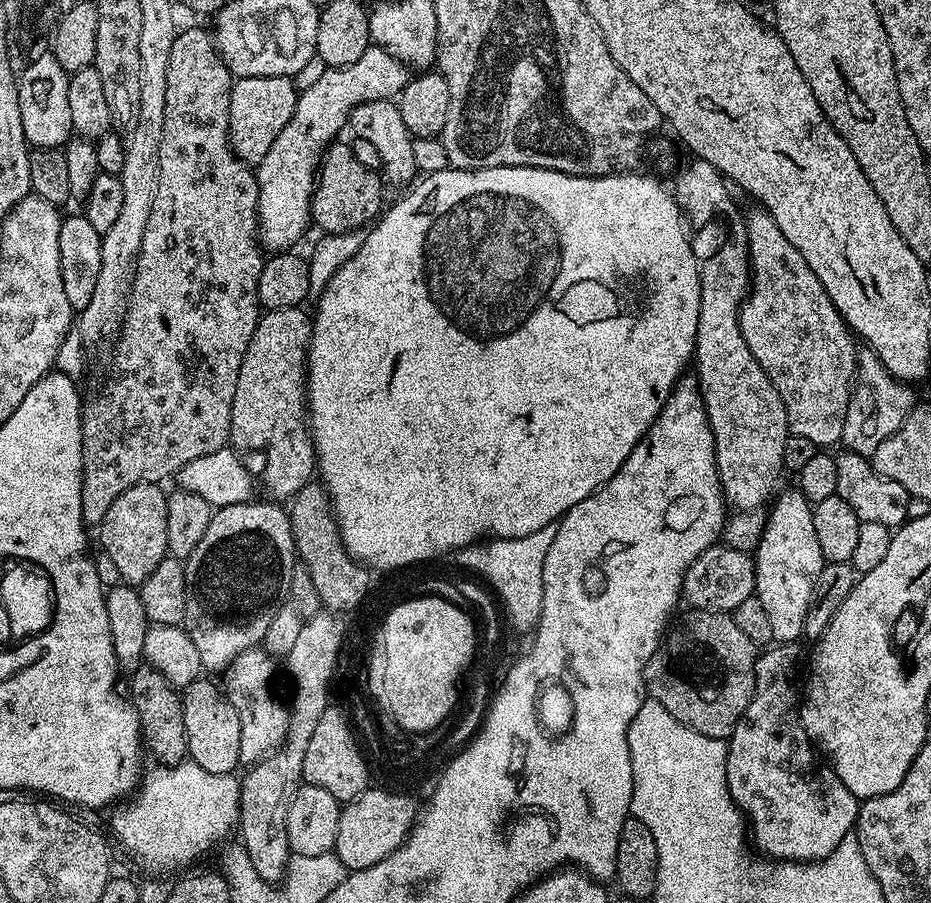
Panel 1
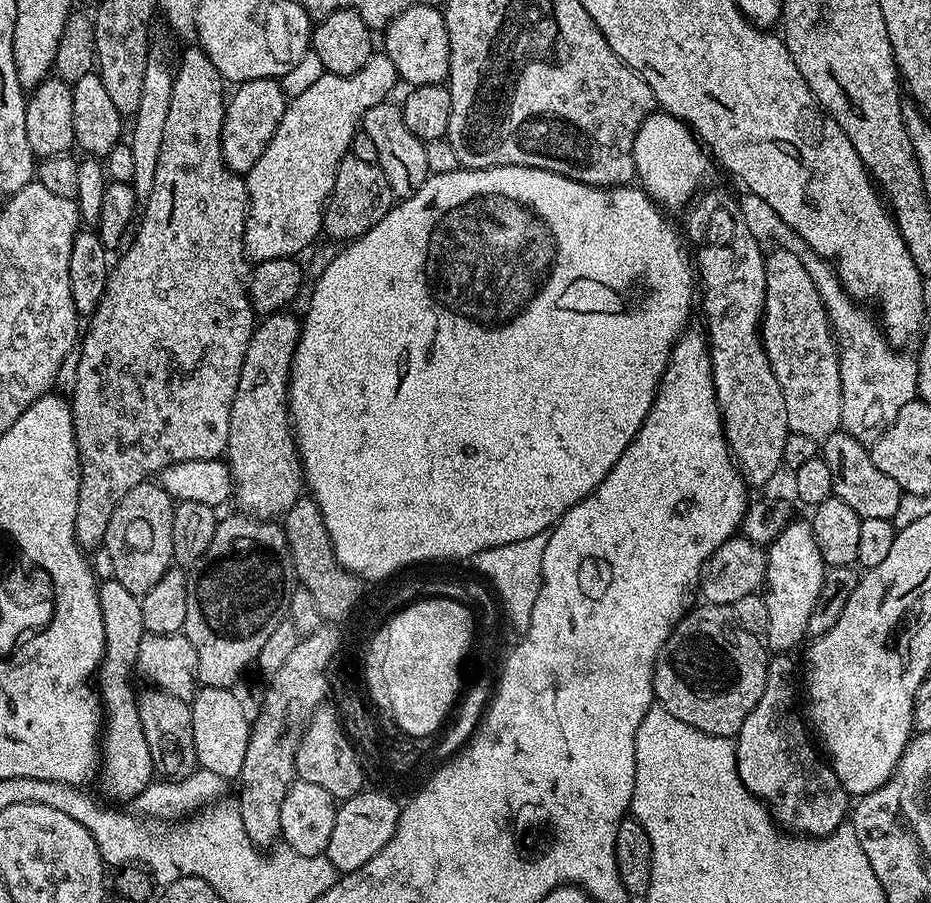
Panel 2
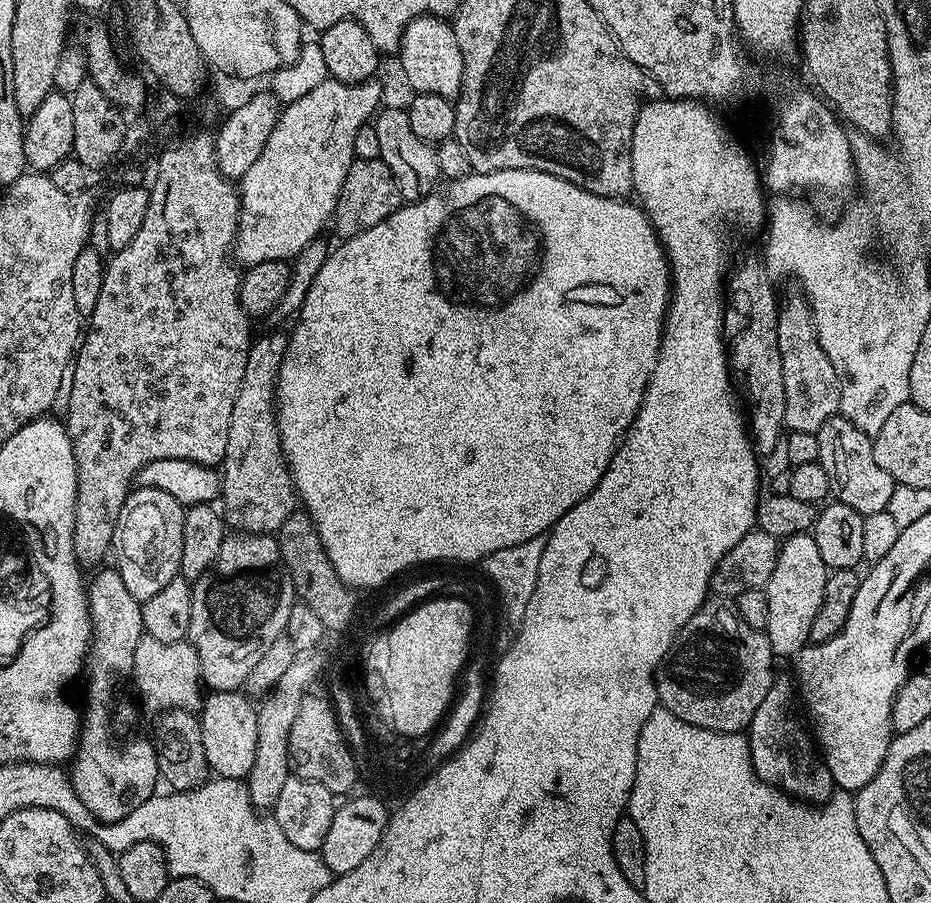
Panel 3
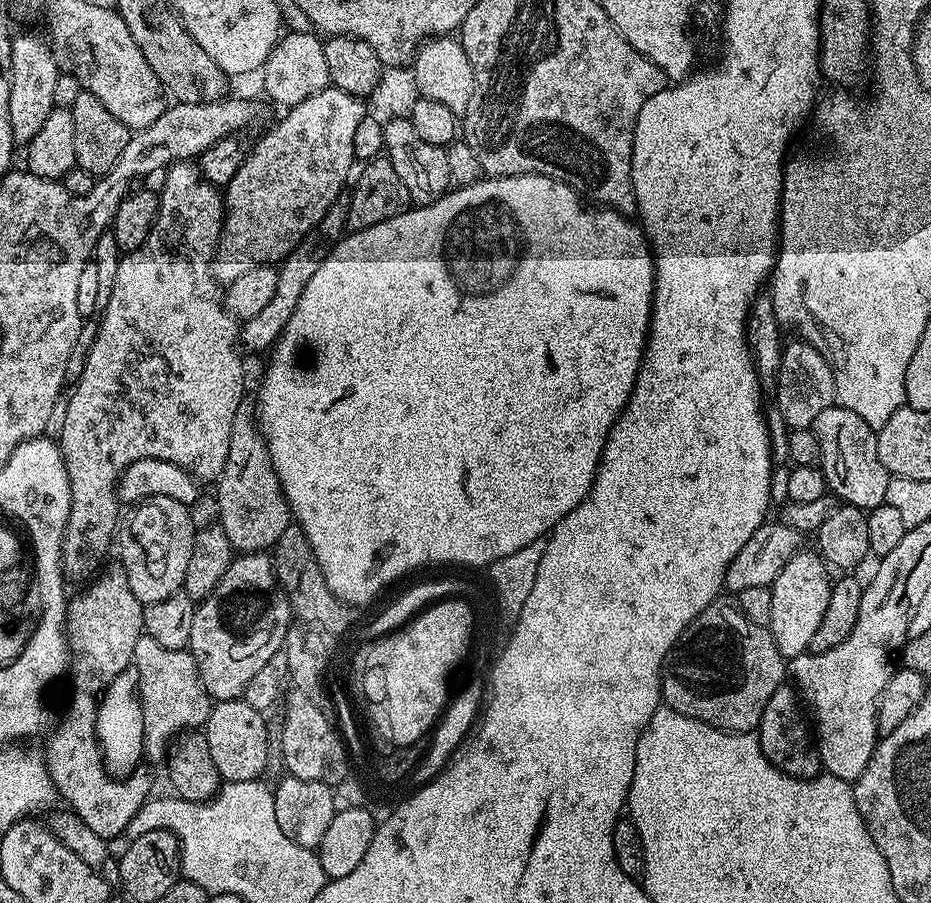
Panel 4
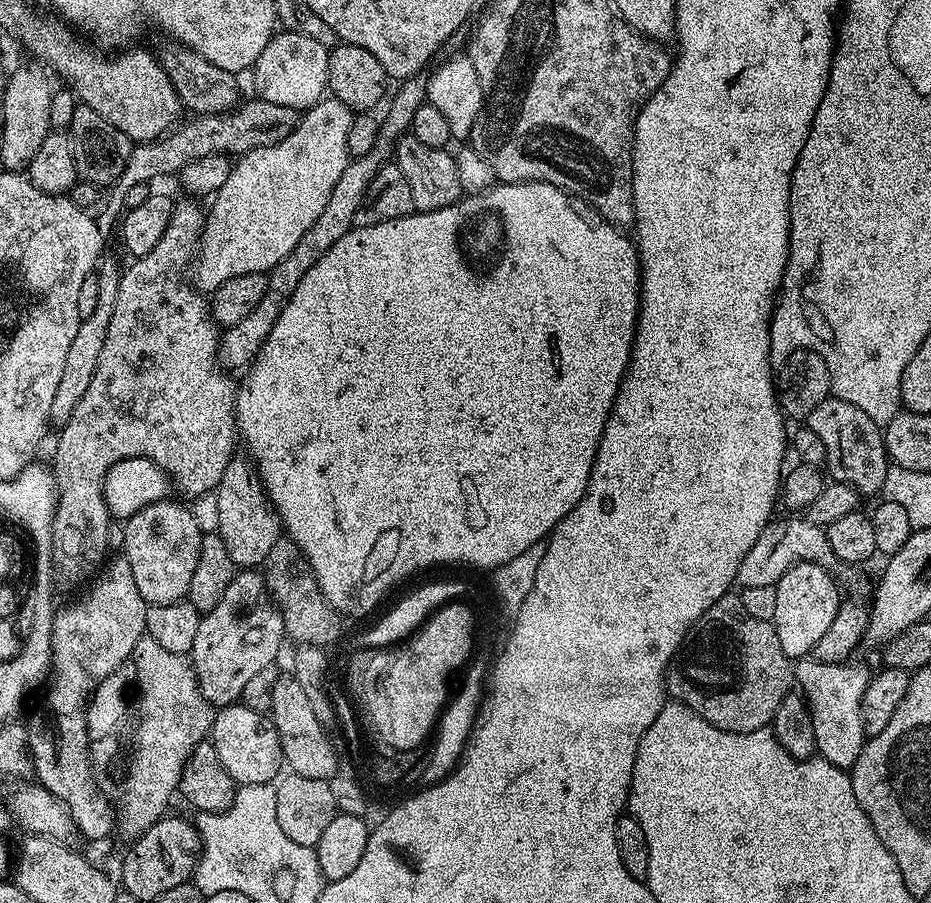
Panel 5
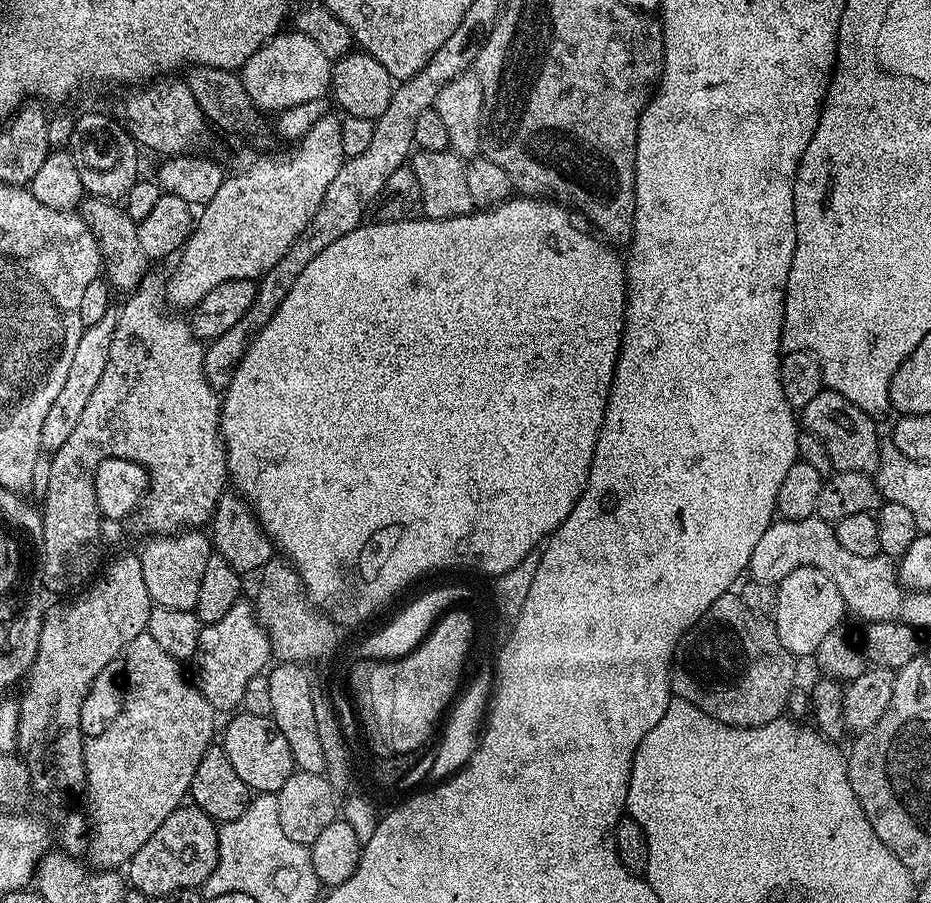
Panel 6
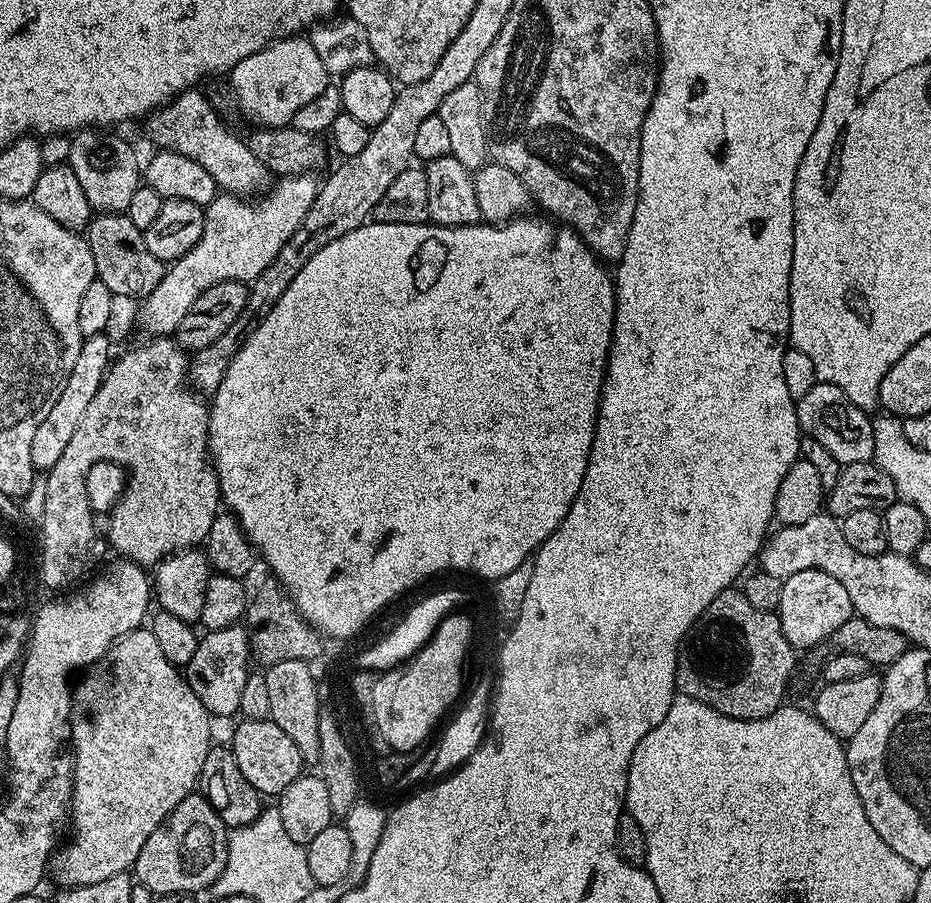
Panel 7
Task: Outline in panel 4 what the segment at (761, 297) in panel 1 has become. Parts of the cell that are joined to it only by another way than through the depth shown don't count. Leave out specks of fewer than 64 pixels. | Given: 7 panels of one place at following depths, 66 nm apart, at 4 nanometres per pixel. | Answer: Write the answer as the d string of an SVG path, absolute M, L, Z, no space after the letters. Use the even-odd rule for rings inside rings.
M792 338L789 344L787 341L783 345L780 353L780 371L775 384L776 408L780 411L781 418L788 423L789 429L812 428L818 414L836 404L834 374L826 358L822 358L822 354L814 350L814 346L799 338Z

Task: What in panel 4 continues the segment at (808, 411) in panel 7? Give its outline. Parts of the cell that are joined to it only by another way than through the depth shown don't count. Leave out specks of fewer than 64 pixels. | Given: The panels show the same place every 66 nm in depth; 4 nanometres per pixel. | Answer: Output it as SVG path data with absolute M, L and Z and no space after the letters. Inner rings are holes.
M837 404L818 414L812 429L818 438L820 467L829 491L839 501L865 512L884 503L891 476L878 459L877 431L858 414Z

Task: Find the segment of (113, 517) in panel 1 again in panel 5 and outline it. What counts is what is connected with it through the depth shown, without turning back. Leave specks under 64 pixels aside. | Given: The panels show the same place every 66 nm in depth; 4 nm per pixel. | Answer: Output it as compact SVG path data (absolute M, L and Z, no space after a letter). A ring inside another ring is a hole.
M175 499L159 500L157 504L138 510L138 514L126 521L124 528L123 559L130 562L138 594L151 606L173 604L185 599L190 590L190 578L194 578L194 566L198 566L202 531L188 508L175 504Z

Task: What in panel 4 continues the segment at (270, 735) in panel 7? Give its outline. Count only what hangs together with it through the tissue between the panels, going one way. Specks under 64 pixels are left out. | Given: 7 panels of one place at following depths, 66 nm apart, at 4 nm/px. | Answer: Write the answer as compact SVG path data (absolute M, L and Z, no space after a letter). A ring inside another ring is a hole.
M221 700L213 703L212 713L202 731L210 746L214 766L224 782L259 780L268 764L268 724L265 713L254 710L245 700Z

